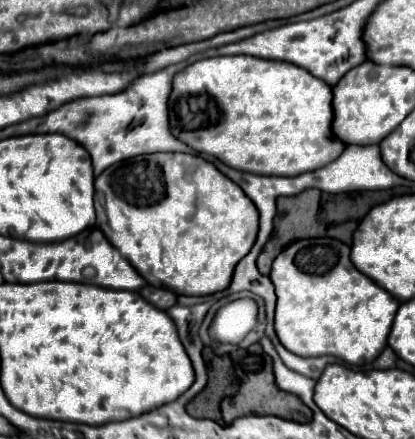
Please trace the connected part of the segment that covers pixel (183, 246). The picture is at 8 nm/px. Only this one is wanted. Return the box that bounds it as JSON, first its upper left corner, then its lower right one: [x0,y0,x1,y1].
[96,153,258,295]

